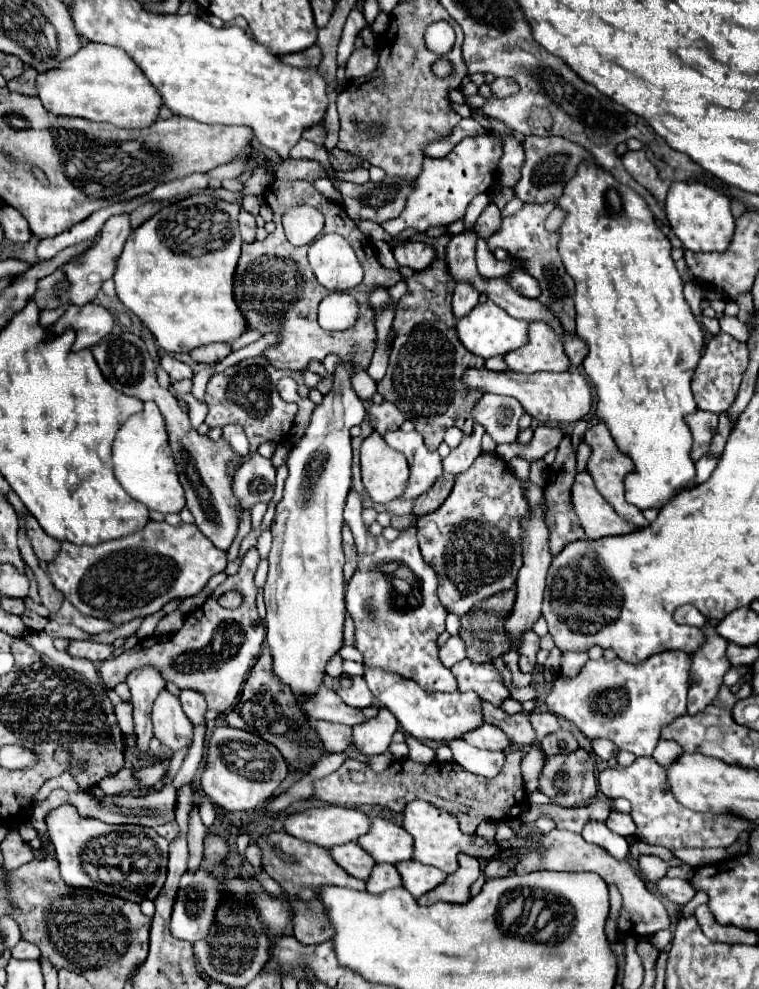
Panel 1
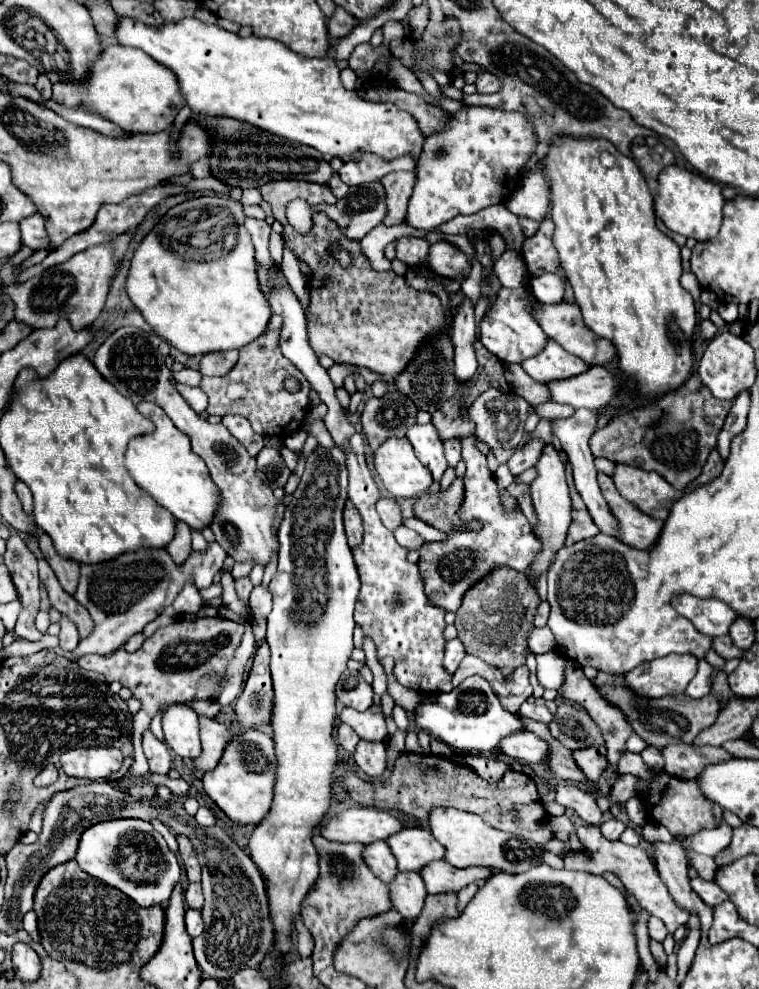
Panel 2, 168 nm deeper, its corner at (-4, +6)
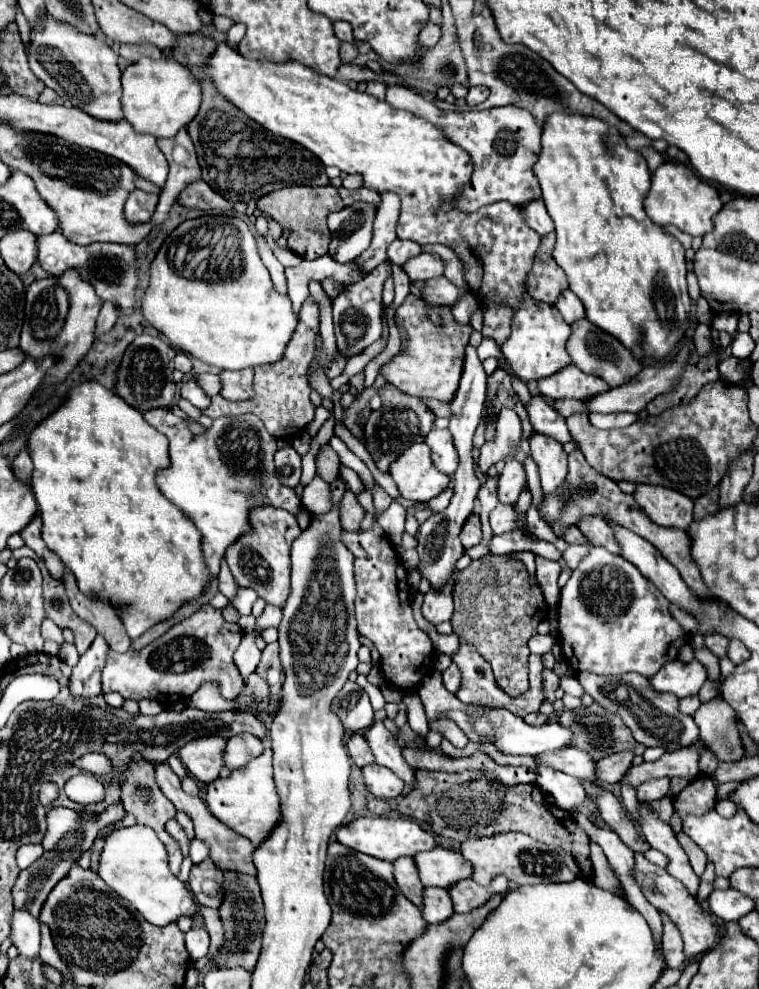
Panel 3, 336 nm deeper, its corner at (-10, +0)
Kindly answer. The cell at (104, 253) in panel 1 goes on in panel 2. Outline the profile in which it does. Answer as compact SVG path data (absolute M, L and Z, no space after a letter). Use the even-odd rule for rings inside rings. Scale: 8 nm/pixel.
M107 242L83 250L63 264L47 268L41 274L41 278L33 276L25 282L11 284L5 288L5 292L15 302L17 322L33 326L33 330L39 330L53 328L61 318L65 318L79 332L89 328L101 314L109 292L111 276L113 276L113 242Z

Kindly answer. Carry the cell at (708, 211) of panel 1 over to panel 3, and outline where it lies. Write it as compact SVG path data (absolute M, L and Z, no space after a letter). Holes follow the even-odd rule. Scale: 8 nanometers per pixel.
M665 162L651 176L651 190L645 198L645 212L659 226L673 224L681 232L691 234L693 238L695 236L703 238L707 232L711 232L715 228L713 226L713 216L721 208L723 208L723 204L719 200L717 188L707 184L705 180L697 178L697 174L693 170L689 170L687 166L683 166L683 164Z

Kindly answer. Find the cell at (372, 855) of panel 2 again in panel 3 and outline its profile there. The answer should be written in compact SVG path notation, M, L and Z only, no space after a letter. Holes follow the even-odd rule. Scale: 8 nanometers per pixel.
M403 856L403 858L397 858L393 862L393 876L395 876L395 882L399 886L399 890L415 904L415 906L421 906L421 892L423 892L423 884L417 876L417 868L413 864L411 858Z

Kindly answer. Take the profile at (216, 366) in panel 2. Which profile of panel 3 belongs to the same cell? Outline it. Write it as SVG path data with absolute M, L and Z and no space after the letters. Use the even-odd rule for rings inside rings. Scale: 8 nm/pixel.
M245 368L239 372L223 370L221 378L221 396L227 400L245 400L253 396L251 382L253 382L253 368Z

